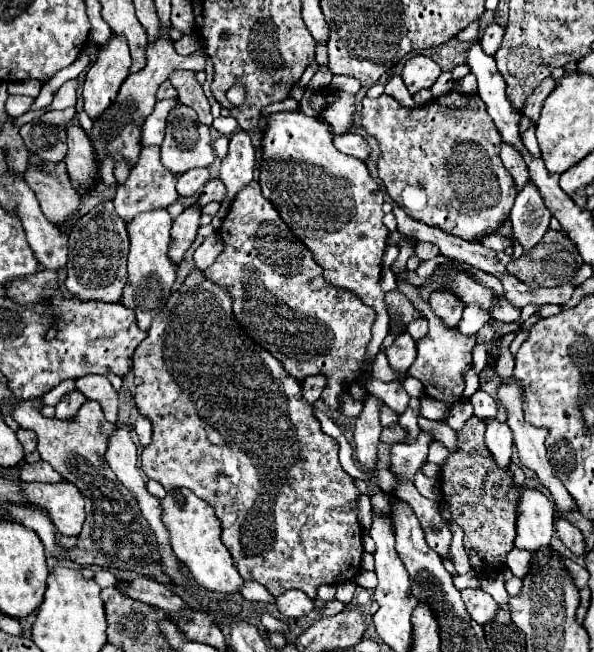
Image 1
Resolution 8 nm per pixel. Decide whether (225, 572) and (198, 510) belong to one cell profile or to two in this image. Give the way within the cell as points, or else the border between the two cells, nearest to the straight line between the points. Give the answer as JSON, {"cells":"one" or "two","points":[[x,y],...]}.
{"cells":"one","points":[[201,543]]}

